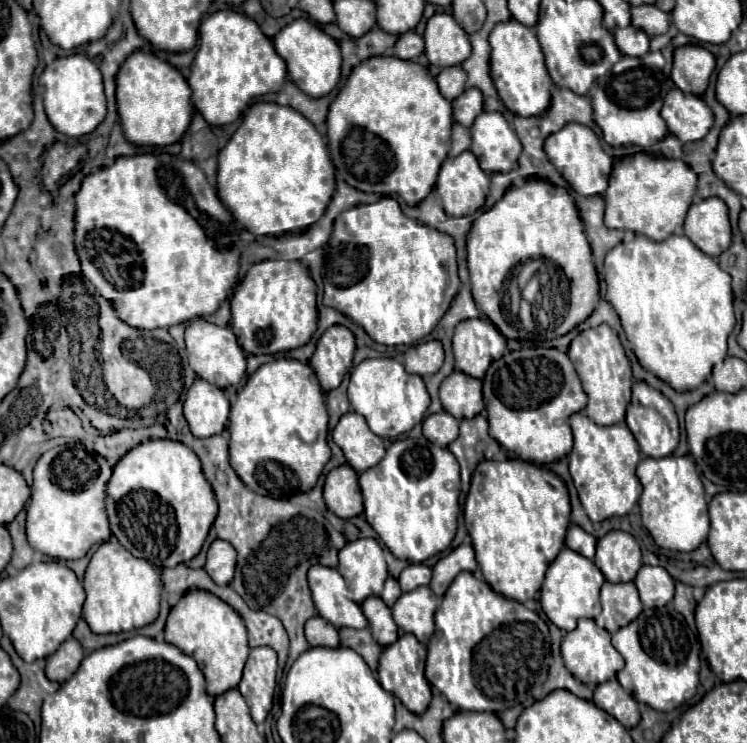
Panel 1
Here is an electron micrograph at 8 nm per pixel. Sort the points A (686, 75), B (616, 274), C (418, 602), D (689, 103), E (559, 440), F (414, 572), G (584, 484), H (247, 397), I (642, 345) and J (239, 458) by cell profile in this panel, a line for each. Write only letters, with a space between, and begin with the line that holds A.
A
B I
C
D
E
F
G
H J

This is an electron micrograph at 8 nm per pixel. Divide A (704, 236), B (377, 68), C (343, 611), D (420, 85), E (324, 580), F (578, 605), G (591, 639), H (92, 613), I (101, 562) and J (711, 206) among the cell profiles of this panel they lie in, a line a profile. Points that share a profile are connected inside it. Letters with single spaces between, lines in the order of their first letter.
A J
B D
C E
F
G
H I

